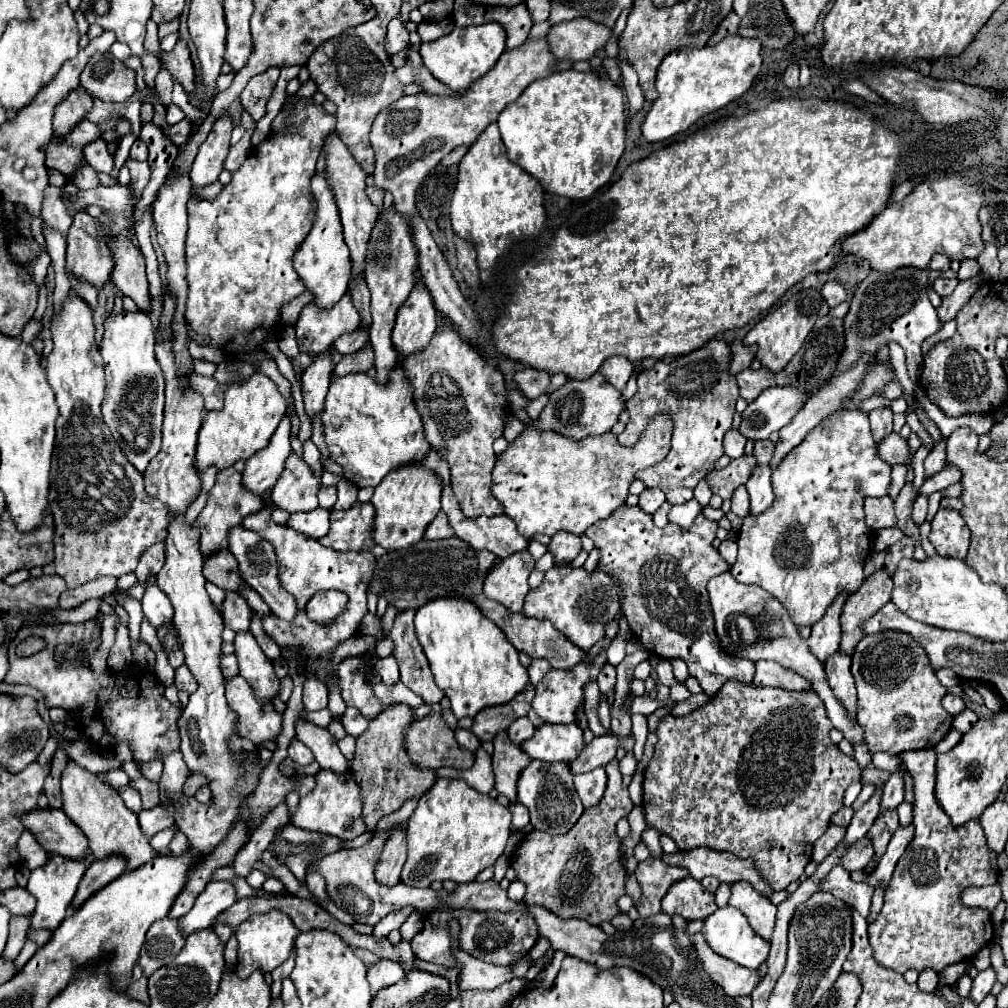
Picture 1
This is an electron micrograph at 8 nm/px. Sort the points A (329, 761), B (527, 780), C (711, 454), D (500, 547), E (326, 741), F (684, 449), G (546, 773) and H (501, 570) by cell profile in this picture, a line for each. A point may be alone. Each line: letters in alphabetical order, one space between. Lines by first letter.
A E
B G
C F
D
H

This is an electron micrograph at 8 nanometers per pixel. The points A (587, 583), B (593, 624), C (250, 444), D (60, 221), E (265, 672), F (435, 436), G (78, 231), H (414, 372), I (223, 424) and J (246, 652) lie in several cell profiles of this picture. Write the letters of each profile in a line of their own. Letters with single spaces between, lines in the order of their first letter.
A B
C I
D
E J
F H
G

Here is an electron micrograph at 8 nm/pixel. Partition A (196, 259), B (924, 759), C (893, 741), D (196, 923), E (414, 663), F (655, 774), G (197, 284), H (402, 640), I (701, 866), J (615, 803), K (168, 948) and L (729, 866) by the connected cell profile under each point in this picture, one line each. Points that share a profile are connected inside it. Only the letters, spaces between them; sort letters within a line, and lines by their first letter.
A G
B
C
D
E H
F
I L
J
K

